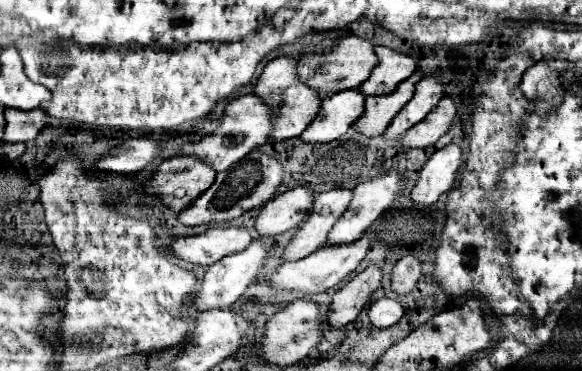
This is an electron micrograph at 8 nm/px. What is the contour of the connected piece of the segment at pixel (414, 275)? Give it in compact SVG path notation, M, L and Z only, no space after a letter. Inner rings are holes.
M414 255L402 257L392 271L392 289L396 293L410 293L420 279L420 261Z

